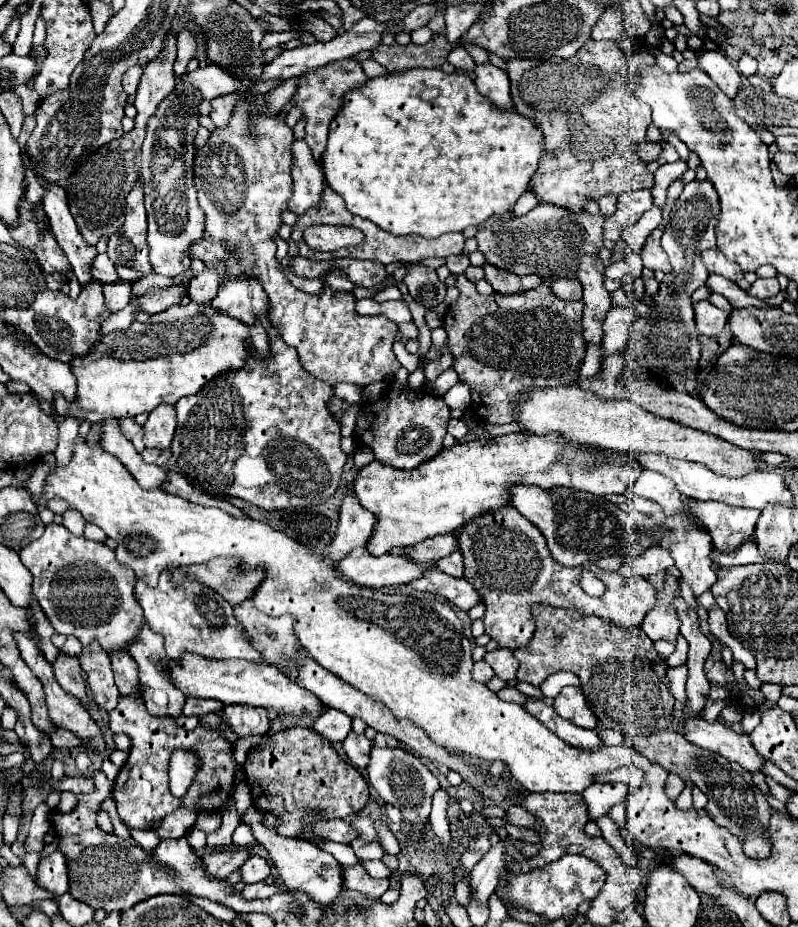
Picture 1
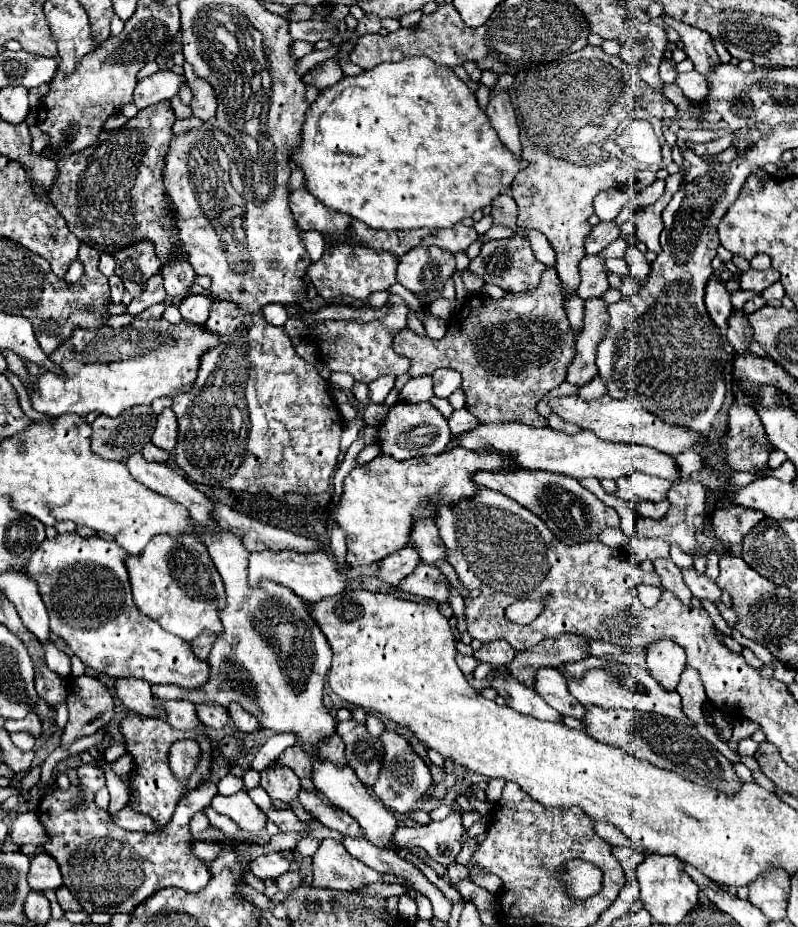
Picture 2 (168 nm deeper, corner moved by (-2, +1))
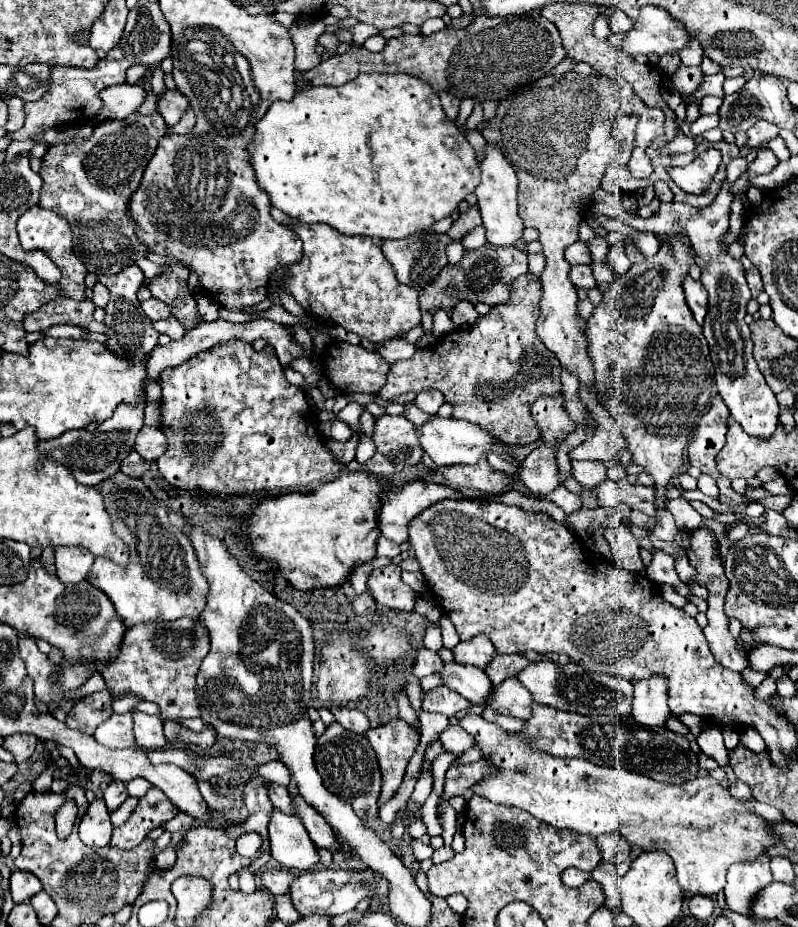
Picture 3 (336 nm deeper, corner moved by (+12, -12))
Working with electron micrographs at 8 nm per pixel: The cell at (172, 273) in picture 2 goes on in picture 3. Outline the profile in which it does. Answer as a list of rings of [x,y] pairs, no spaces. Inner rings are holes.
[[[151,298],[151,300],[143,302],[143,304],[141,304],[141,308],[143,308],[143,312],[145,312],[151,320],[165,320],[165,318],[169,318],[169,316],[171,316],[169,306],[167,306],[165,302],[157,300],[157,298]]]

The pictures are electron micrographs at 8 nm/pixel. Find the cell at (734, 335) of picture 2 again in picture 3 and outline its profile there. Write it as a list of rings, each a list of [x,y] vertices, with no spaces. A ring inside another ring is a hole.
[[[733,158],[727,164],[727,178],[721,186],[715,202],[705,208],[695,208],[685,202],[671,202],[661,204],[659,214],[651,218],[641,218],[631,222],[631,226],[639,230],[663,232],[663,234],[683,234],[691,240],[695,252],[701,260],[705,260],[705,268],[701,270],[701,282],[709,294],[709,310],[703,322],[703,334],[709,342],[711,362],[715,366],[715,384],[731,410],[731,416],[743,426],[743,430],[751,436],[769,438],[775,432],[777,418],[779,418],[779,404],[771,388],[767,386],[757,362],[753,360],[753,342],[751,332],[745,322],[747,316],[747,302],[751,300],[751,290],[745,282],[745,270],[741,260],[729,256],[729,246],[723,244],[723,236],[729,234],[729,214],[735,194],[731,186],[747,172],[749,162],[745,158]]]

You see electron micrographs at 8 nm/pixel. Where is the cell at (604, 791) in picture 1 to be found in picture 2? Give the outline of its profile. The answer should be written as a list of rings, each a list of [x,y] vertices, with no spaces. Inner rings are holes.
[[[595,821],[593,829],[595,829],[595,833],[599,837],[603,837],[605,841],[609,841],[611,845],[625,845],[625,847],[633,845],[629,837],[623,837],[623,833],[619,833],[619,829],[615,829],[615,825],[607,825],[605,821]]]

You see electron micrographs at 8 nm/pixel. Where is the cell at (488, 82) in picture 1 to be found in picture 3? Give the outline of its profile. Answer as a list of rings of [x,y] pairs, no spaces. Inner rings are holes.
[[[487,144],[485,148],[485,160],[481,164],[481,182],[475,190],[477,204],[483,216],[483,224],[487,228],[487,240],[495,246],[513,246],[527,254],[527,244],[523,242],[523,222],[517,214],[517,176],[511,164],[501,156],[501,150],[497,146]]]

